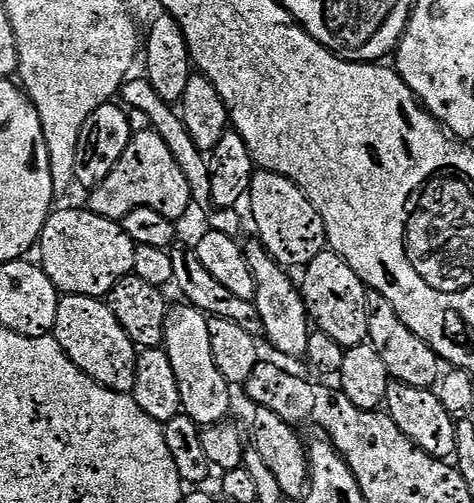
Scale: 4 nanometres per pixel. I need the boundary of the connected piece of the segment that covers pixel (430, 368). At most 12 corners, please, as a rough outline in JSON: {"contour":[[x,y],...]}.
{"contour":[[367,291],[368,342],[391,381],[433,389],[440,361]]}

